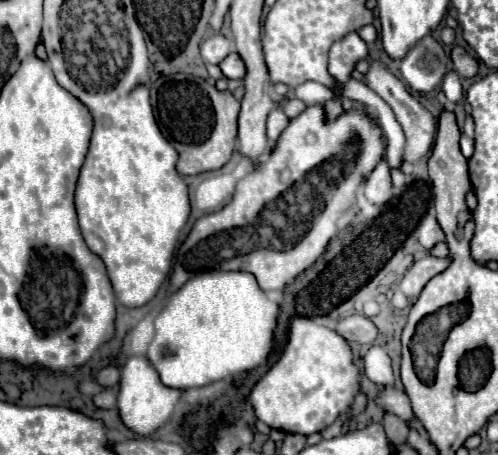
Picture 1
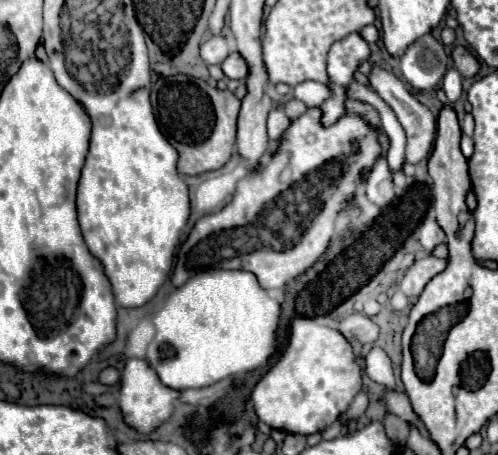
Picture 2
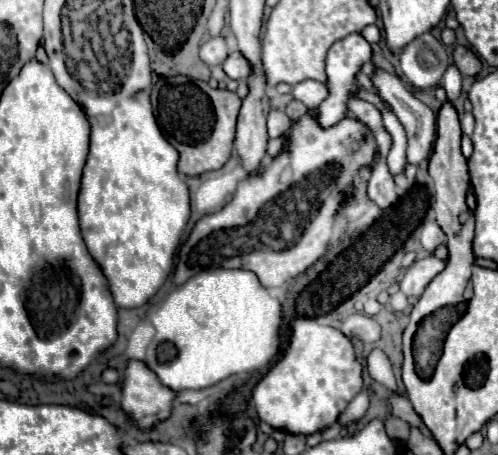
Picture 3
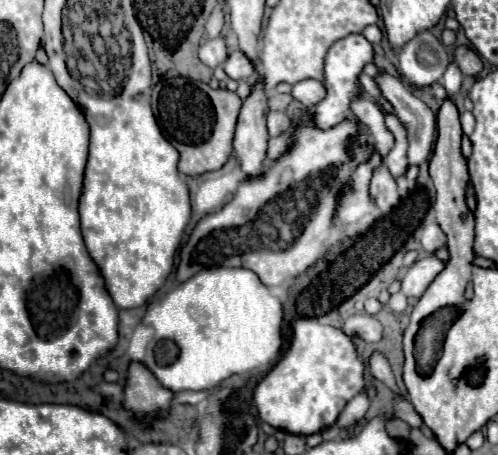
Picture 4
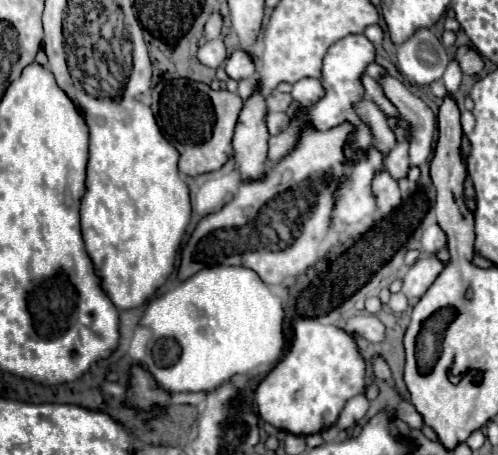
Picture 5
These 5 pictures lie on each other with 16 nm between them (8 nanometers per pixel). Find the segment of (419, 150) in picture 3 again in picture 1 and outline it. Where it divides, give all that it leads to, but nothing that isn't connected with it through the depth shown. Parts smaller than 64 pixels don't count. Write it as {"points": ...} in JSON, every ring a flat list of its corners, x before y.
{"points":[[370,62,370,72,366,74,366,80,368,80,368,86,380,98,384,98,386,104,394,110,396,120,404,128,404,134,406,134,406,152,404,152,404,158,406,158,406,162,418,162,422,156,428,154,428,150,434,144,434,134,436,134,436,120,434,120,434,116,406,90,406,86,404,86,402,80,398,80,392,72,388,72,378,62]]}

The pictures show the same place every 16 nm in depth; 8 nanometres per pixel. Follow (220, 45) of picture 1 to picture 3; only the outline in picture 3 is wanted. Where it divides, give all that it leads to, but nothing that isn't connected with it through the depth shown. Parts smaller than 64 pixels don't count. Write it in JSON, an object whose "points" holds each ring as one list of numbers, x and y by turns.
{"points":[[222,36,210,38,200,46,200,60,206,66,218,66,228,58,228,46]]}

